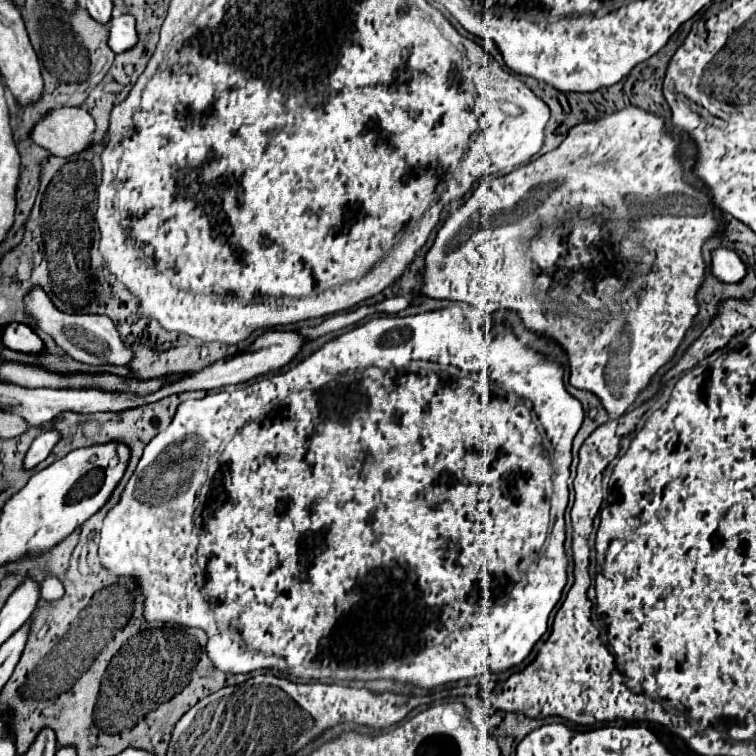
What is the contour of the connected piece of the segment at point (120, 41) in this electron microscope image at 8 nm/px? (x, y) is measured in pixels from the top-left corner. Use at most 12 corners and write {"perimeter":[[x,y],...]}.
{"perimeter":[[132,14],[108,22],[108,46],[124,52],[138,42]]}

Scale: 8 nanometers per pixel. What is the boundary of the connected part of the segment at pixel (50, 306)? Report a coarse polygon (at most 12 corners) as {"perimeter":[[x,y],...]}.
{"perimeter":[[40,284],[24,310],[74,360],[128,364],[108,316],[60,312]]}

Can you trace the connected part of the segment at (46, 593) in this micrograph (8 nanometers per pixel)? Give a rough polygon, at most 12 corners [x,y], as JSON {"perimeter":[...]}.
{"perimeter":[[46,578],[42,598],[52,602],[64,596],[64,586],[56,578]]}

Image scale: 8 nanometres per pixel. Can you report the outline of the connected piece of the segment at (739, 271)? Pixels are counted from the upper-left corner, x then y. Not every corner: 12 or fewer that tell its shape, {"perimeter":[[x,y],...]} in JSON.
{"perimeter":[[732,250],[712,252],[710,272],[720,282],[740,282],[744,262]]}

